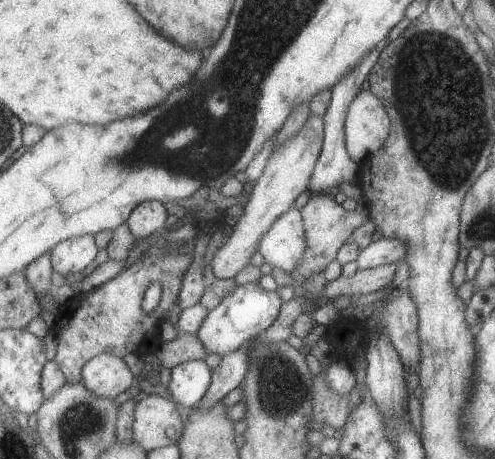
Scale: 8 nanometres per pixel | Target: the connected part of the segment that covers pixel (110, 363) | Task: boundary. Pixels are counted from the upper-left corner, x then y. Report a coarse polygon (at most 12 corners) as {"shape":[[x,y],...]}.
{"shape":[[98,354],[81,369],[82,385],[114,398],[134,385],[121,357]]}

